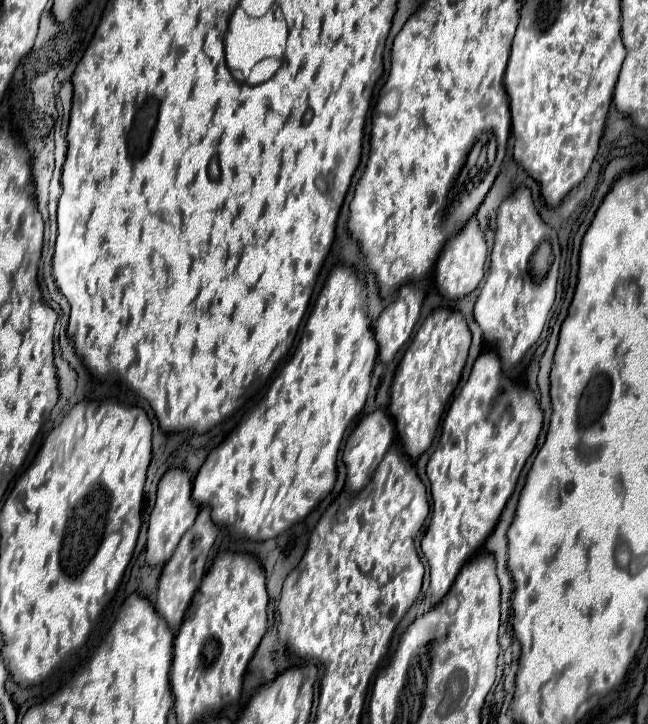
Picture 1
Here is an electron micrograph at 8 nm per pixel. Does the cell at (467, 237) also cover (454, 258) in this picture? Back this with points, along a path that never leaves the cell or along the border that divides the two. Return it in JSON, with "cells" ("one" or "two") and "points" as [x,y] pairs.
{"cells":"one","points":[[461,248]]}

